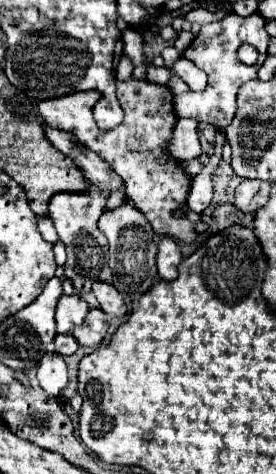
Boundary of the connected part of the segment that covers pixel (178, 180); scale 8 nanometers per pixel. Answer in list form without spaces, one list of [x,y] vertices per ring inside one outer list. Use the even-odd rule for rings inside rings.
[[[131,77],[125,82],[116,81],[116,96],[124,111],[124,120],[111,131],[99,129],[93,119],[93,105],[101,99],[99,91],[71,93],[59,99],[47,99],[41,101],[37,109],[47,127],[73,133],[83,145],[87,145],[87,149],[109,163],[109,167],[125,181],[129,201],[143,211],[155,233],[171,235],[183,243],[193,243],[197,233],[191,221],[187,221],[187,217],[175,217],[177,209],[187,211],[187,197],[193,185],[193,177],[185,173],[181,163],[169,155],[169,141],[177,123],[173,93],[165,85],[155,85],[147,79],[137,81]]]

